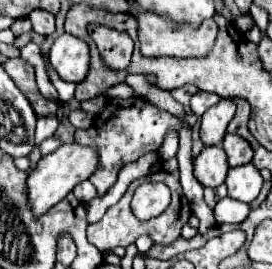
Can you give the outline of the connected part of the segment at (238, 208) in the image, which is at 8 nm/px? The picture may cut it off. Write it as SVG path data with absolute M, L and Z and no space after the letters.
M223 197L215 207L215 219L217 223L241 223L247 219L249 211L251 211L249 205L235 201L231 197Z

